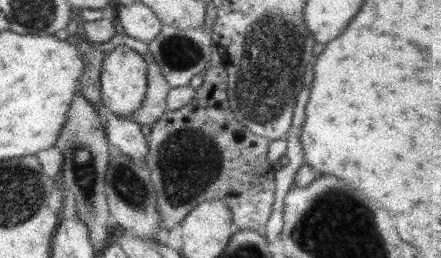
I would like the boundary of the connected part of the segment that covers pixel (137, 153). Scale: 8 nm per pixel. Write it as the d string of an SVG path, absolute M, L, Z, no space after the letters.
M112 114L106 120L105 137L112 147L120 149L122 154L143 165L148 157L148 140L140 127L131 116Z

